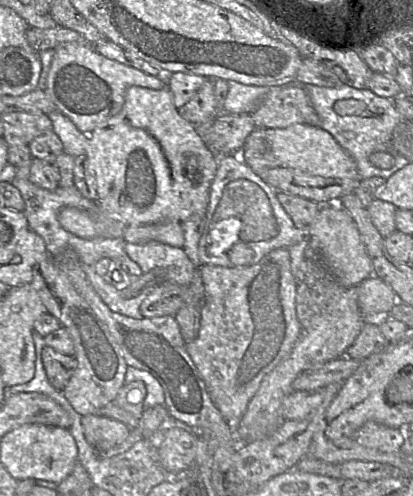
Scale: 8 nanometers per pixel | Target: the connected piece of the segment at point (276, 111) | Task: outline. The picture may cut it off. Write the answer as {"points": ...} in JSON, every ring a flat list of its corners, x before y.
{"points":[[302,84,270,87,261,104,251,113,255,128,286,128,294,124,319,127,318,115]]}

